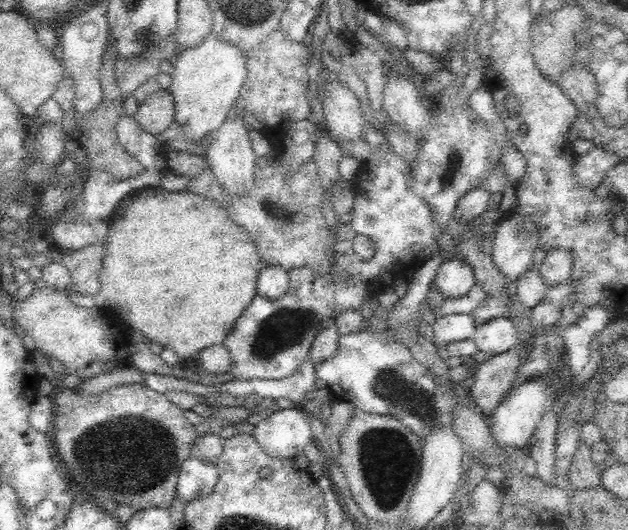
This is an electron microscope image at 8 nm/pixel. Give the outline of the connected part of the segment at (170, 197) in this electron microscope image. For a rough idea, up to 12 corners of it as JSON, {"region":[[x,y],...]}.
{"region":[[145,186],[113,213],[97,295],[181,358],[258,294],[217,201]]}

